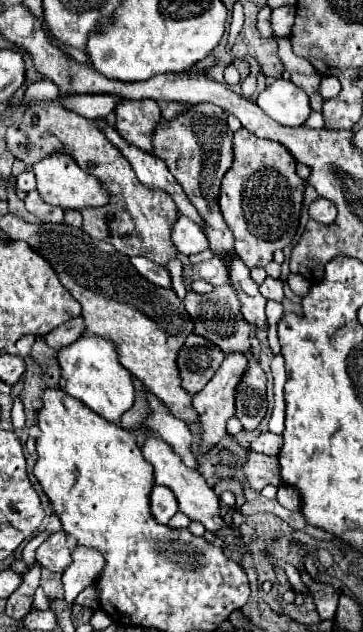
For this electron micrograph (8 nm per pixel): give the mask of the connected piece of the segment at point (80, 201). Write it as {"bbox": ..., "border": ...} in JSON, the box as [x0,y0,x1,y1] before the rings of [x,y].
{"bbox":[33,154,109,210],"border":[[[51,154],[49,158],[33,164],[33,172],[37,176],[37,192],[41,200],[51,206],[59,206],[63,210],[85,210],[109,204],[109,192],[101,186],[99,178],[85,174],[69,156]]]}

